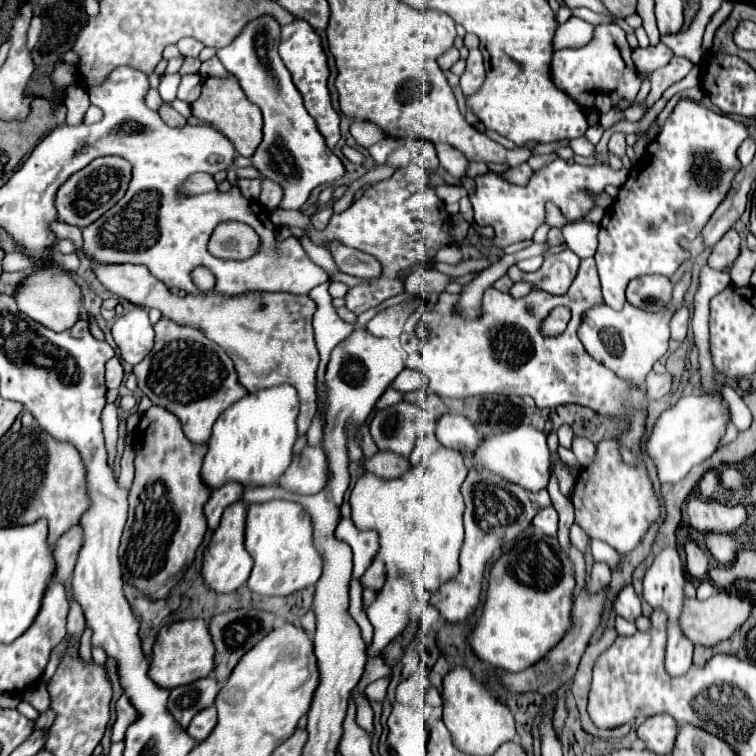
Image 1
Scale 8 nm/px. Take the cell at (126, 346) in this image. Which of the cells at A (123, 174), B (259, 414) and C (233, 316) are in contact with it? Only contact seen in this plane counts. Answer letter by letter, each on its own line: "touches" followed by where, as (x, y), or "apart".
A: apart
B: apart
C: touches (140, 306)

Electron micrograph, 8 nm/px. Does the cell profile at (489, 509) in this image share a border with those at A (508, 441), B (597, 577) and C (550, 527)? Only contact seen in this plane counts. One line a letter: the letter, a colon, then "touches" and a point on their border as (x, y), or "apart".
A: touches (506, 479)
B: apart
C: touches (536, 513)

